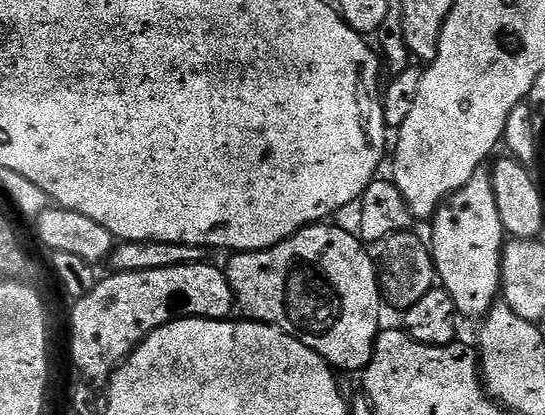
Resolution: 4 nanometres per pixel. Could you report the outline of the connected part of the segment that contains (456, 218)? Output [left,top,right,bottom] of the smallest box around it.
[432,169,507,320]

